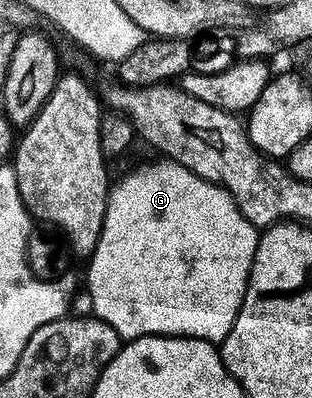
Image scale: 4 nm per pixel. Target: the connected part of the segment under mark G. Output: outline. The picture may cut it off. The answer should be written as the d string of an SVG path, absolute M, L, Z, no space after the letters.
M160 161L153 163L150 167L141 167L133 171L121 184L114 186L109 193L109 204L107 205L107 217L103 225L103 233L99 237L99 245L95 249L93 258L88 260L89 267L89 299L93 302L92 314L102 319L115 333L119 333L122 341L145 339L148 335L165 335L169 339L198 339L207 341L214 345L224 343L225 339L235 329L235 321L241 316L243 301L247 297L251 269L255 265L255 253L261 244L261 235L258 228L243 217L239 205L219 185L211 181L203 181L195 173L191 173L186 167L180 167L172 161Z

